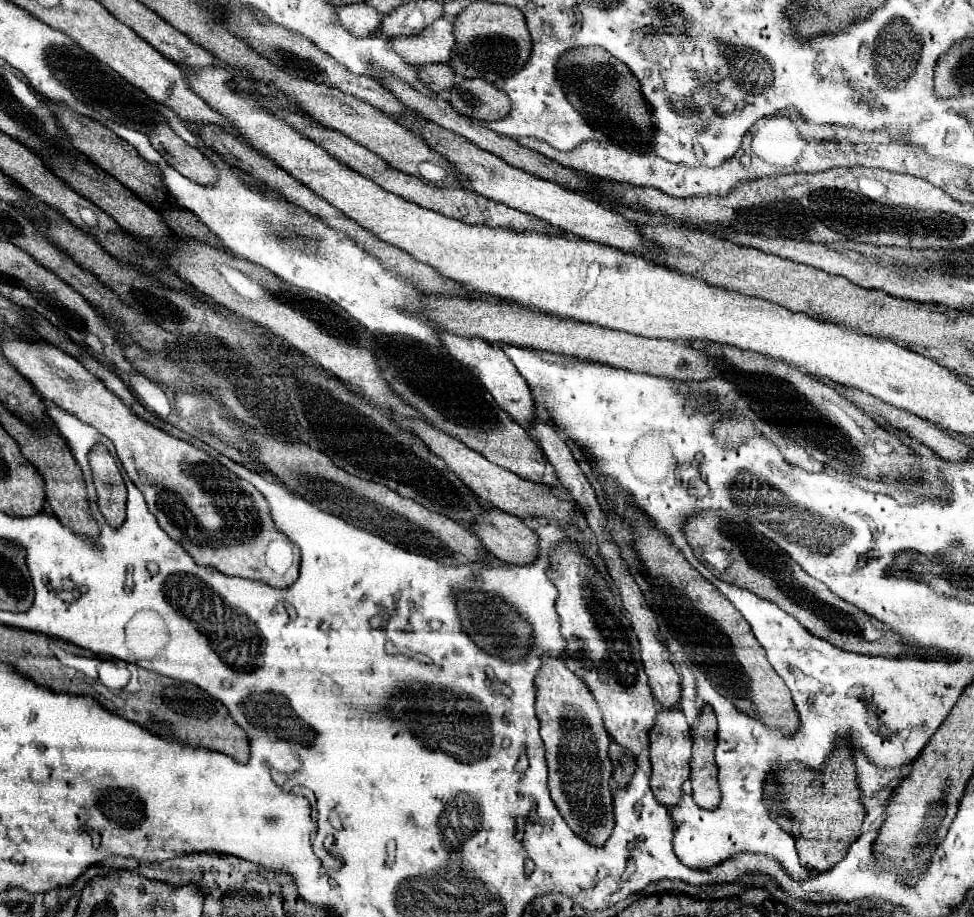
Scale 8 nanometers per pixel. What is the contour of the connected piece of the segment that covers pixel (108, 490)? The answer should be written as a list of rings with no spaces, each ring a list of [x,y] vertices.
[[[95,446],[91,452],[93,480],[99,494],[99,510],[113,528],[119,528],[125,520],[125,482],[121,472],[105,446]]]

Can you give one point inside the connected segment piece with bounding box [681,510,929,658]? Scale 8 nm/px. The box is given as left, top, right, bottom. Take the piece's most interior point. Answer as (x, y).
(757, 564)

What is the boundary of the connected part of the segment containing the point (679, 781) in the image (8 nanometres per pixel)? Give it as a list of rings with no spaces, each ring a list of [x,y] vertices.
[[[659,710],[657,712],[657,724],[651,730],[651,746],[649,746],[649,756],[651,756],[651,790],[655,794],[655,800],[659,804],[673,808],[679,804],[683,796],[683,782],[689,778],[689,758],[691,758],[691,728],[685,720],[683,710]]]

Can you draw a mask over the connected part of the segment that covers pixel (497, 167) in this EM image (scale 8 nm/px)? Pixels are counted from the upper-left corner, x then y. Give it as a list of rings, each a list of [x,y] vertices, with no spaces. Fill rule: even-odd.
[[[415,120],[407,128],[415,136],[423,138],[423,142],[431,150],[441,154],[449,164],[453,164],[461,184],[469,186],[477,194],[483,194],[485,198],[491,198],[497,202],[503,202],[519,212],[533,214],[533,216],[541,218],[543,222],[547,222],[555,228],[561,228],[567,234],[571,232],[579,238],[587,238],[587,240],[593,240],[599,244],[609,244],[609,246],[621,248],[625,252],[635,252],[635,250],[639,250],[639,246],[643,246],[643,242],[639,242],[639,234],[635,234],[635,230],[631,230],[631,226],[627,226],[629,220],[625,220],[625,216],[613,212],[611,208],[605,208],[603,204],[583,196],[581,192],[573,192],[573,190],[563,188],[551,180],[535,178],[533,174],[507,164],[503,158],[477,148],[473,142],[465,140],[463,136],[453,134],[433,122]]]

